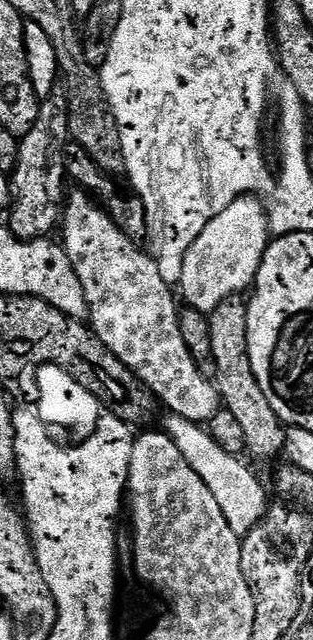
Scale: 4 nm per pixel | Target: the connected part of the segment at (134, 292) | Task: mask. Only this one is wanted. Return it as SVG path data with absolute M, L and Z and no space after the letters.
M74 188L65 195L61 207L60 245L66 251L68 260L80 278L80 288L84 288L84 300L88 307L88 325L99 340L112 352L112 356L120 359L138 379L150 390L159 403L167 406L170 414L180 416L189 422L209 423L212 416L220 408L218 387L207 375L198 370L198 362L192 360L192 352L188 352L188 344L184 344L184 336L180 336L178 327L179 303L172 291L171 283L160 276L160 268L153 257L145 249L138 250L139 243L128 237L110 219L109 214L87 191Z

